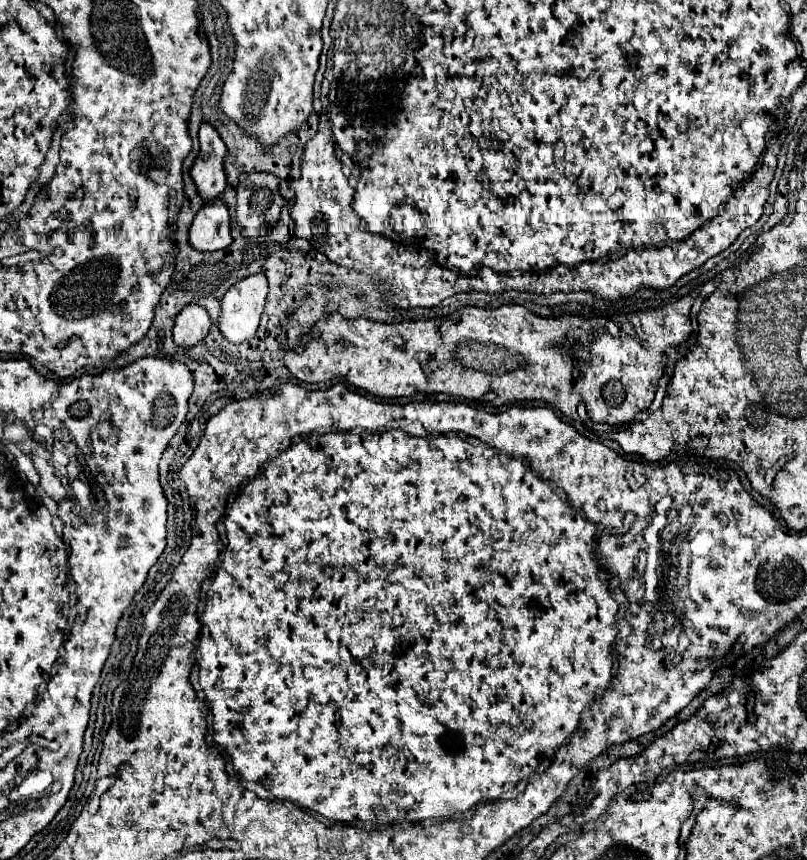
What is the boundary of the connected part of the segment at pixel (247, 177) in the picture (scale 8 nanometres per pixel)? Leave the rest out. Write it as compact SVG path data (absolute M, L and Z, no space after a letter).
M241 173L235 217L243 237L269 235L277 225L285 199L279 195L279 179L269 173Z

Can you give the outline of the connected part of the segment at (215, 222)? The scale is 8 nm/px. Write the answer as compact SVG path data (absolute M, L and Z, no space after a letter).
M215 199L195 215L189 229L189 243L197 251L217 251L227 249L231 241L227 205Z

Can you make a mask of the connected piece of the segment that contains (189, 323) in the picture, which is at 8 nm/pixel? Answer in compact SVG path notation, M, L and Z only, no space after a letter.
M187 305L181 311L181 315L177 315L177 319L175 319L173 341L177 345L191 347L205 339L205 335L209 333L209 327L211 327L211 319L209 319L207 311L199 305Z

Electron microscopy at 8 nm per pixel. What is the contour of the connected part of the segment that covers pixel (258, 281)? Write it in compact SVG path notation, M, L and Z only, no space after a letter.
M251 275L235 283L223 295L217 327L229 343L243 343L255 337L259 329L259 317L265 307L265 297L265 275Z

